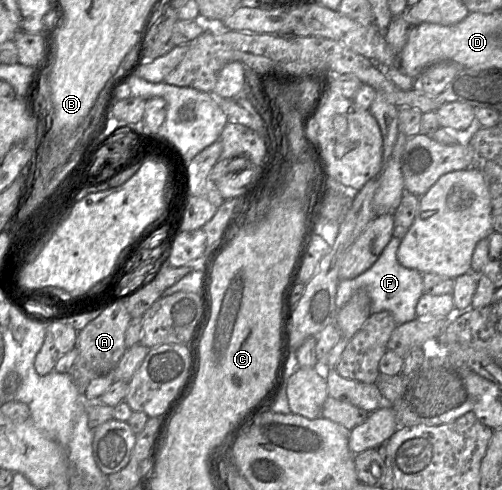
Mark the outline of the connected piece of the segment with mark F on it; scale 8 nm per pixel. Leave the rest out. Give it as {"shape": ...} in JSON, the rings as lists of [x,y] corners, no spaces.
{"shape":[[[393,236],[377,261],[364,273],[352,279],[340,280],[336,293],[336,305],[340,309],[359,289],[368,291],[371,312],[389,311],[392,313],[397,325],[417,318],[416,307],[419,298],[424,294],[422,273],[402,266],[397,258],[401,239]]]}

